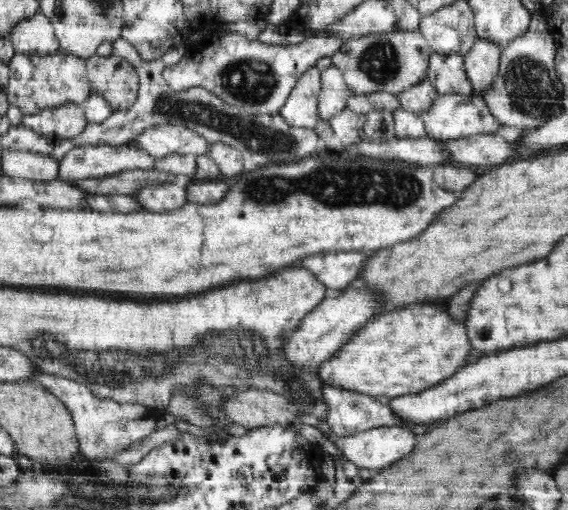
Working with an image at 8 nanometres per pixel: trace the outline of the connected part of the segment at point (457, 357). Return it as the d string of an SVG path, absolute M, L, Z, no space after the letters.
M408 305L404 308L384 312L373 319L363 329L356 330L347 342L343 343L342 350L328 361L324 362L317 371L317 376L325 385L339 387L356 393L364 393L373 398L376 395L396 397L408 394L417 394L452 377L458 367L464 365L464 357L468 357L472 349L467 327L462 323L452 323L450 314L444 307L438 305Z

